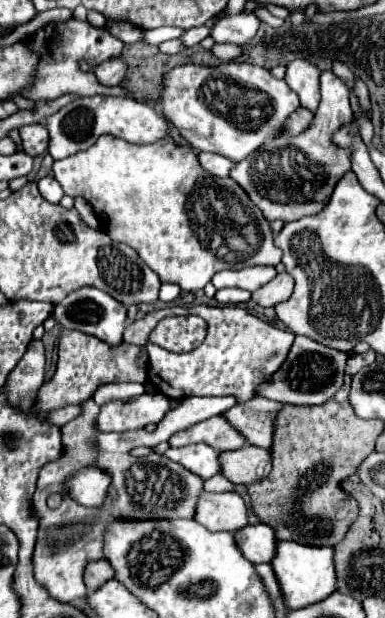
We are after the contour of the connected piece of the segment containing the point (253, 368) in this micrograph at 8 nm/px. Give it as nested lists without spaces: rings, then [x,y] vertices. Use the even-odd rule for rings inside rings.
[[[169,306],[163,310],[149,312],[141,320],[131,322],[123,334],[123,340],[129,344],[145,344],[145,348],[149,352],[149,380],[165,396],[179,400],[179,398],[187,398],[187,396],[229,396],[231,394],[237,398],[237,402],[245,402],[249,398],[253,398],[255,386],[261,380],[269,380],[269,376],[285,362],[285,356],[293,344],[293,338],[295,336],[291,332],[273,328],[271,324],[249,314],[245,308],[237,308],[237,306],[215,306],[215,308],[213,306]],[[173,314],[197,314],[197,316],[205,318],[205,322],[209,324],[205,342],[199,348],[195,348],[193,352],[173,354],[173,352],[167,352],[167,350],[155,346],[153,342],[149,342],[149,334],[153,332],[153,328],[161,320],[161,316],[173,316]]]

